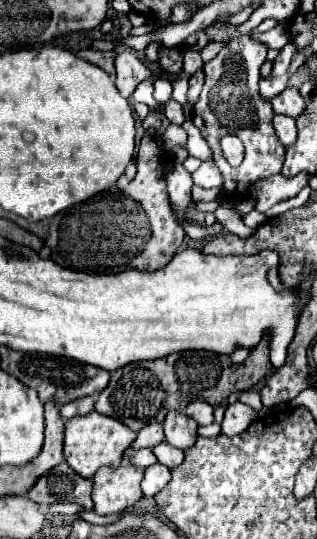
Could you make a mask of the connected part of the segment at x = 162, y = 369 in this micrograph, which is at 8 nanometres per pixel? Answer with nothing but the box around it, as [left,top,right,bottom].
[95,339,273,431]

